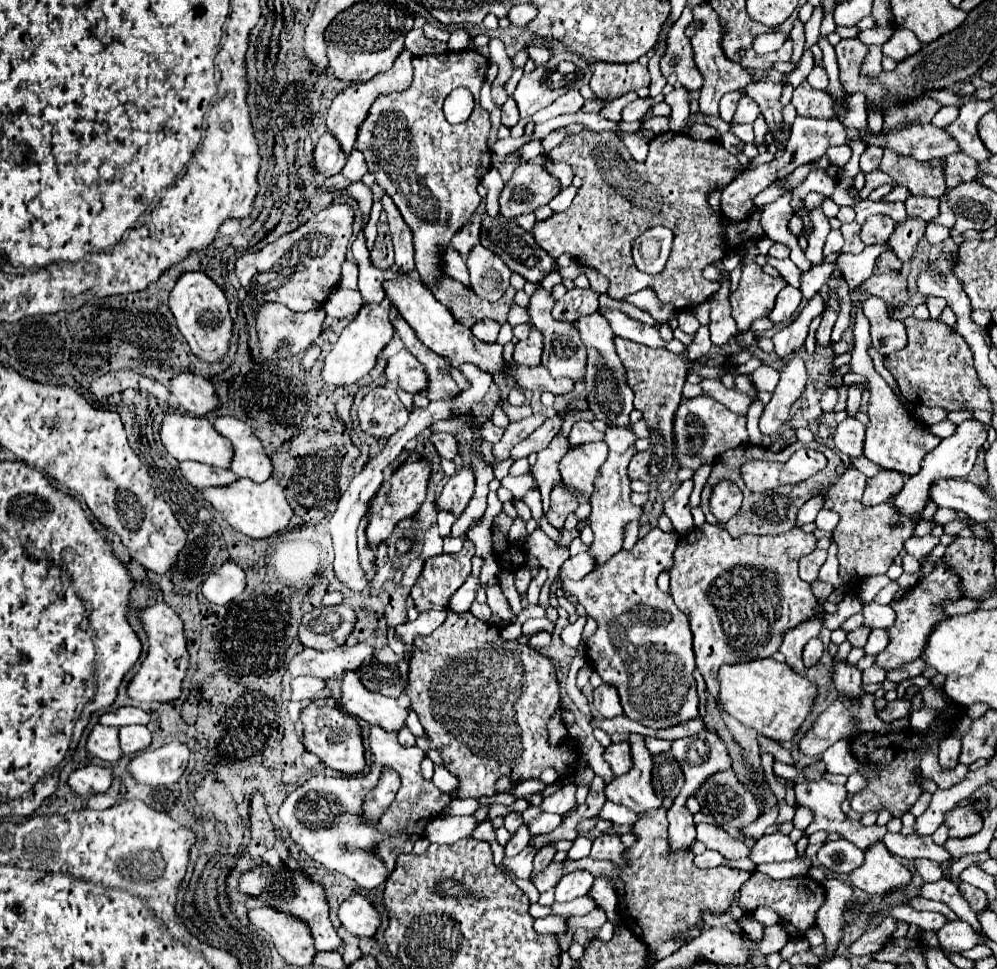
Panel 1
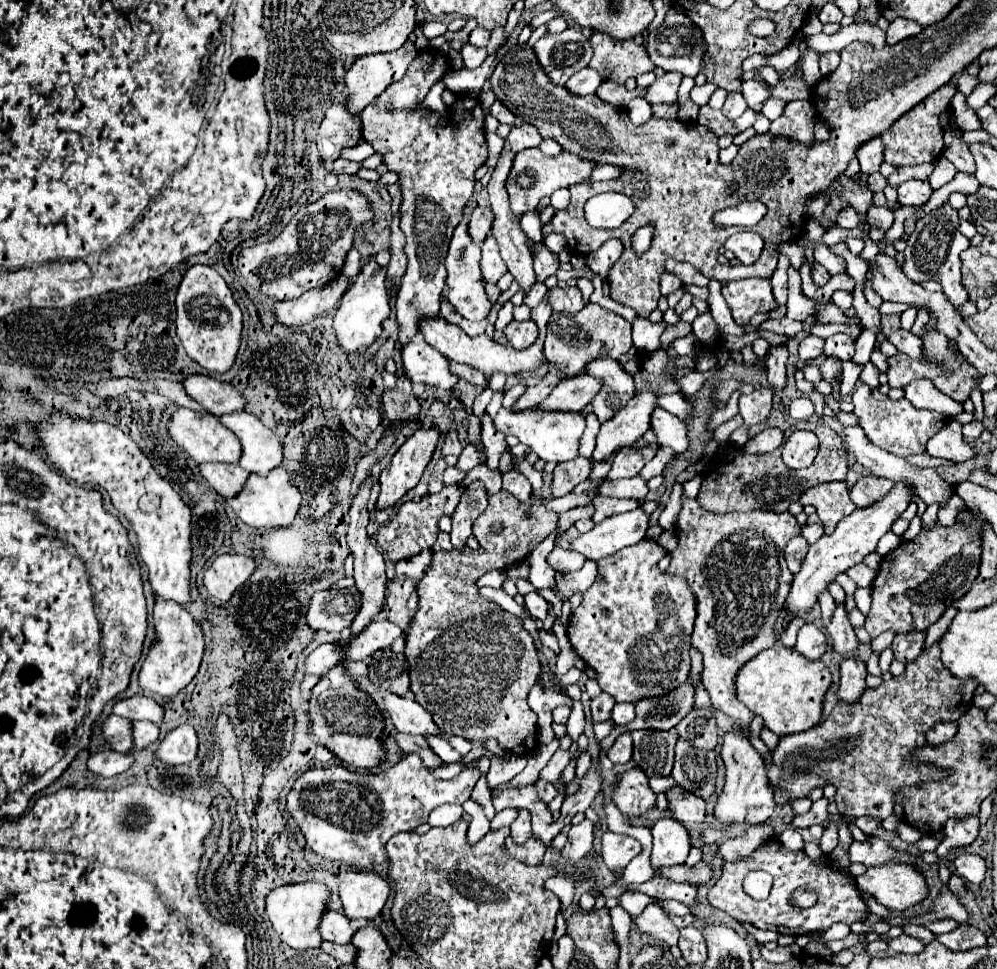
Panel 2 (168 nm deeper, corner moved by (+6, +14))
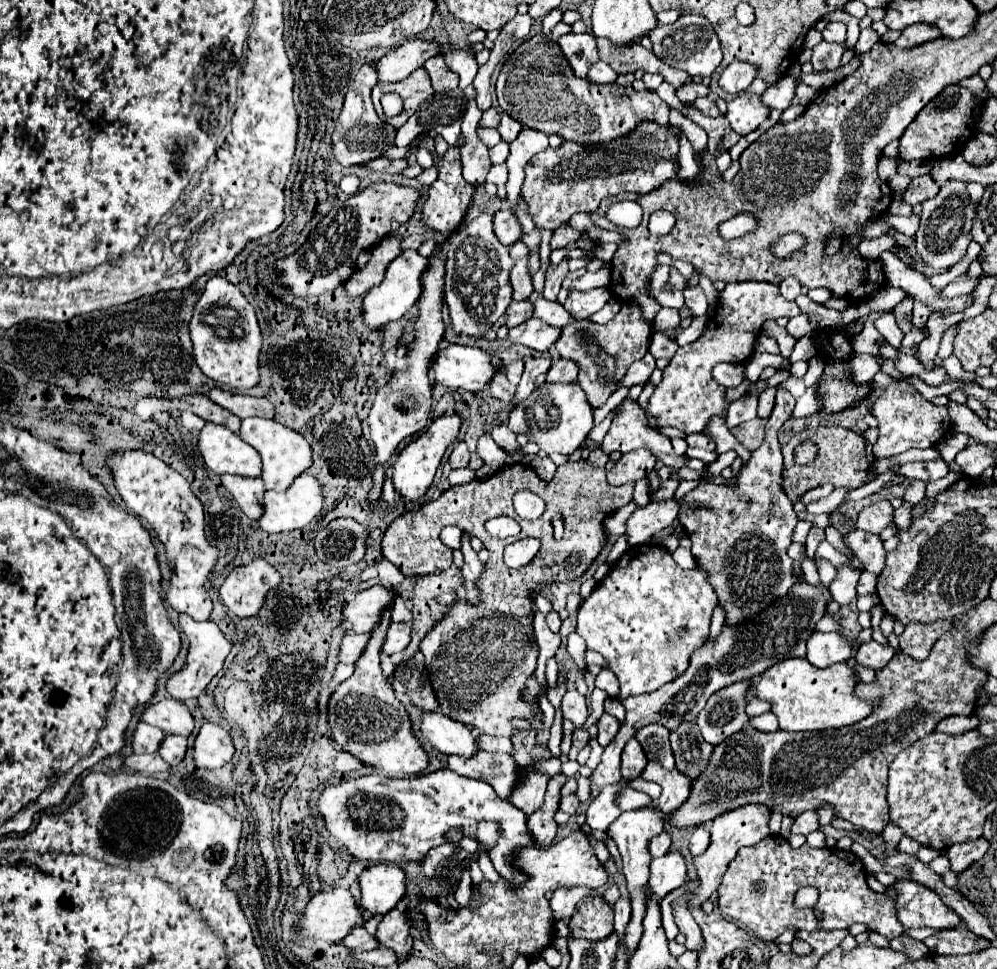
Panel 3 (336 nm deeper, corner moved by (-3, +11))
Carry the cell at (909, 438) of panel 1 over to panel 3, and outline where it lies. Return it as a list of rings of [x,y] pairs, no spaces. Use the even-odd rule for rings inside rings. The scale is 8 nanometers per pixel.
[[[891,382],[885,394],[873,404],[873,416],[879,422],[879,440],[873,446],[877,458],[889,458],[909,448],[931,448],[951,430],[947,406],[931,404],[909,382]]]

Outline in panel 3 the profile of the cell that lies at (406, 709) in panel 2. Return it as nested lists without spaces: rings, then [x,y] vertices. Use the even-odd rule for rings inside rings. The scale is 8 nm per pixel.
[[[425,712],[421,734],[443,754],[471,758],[479,752],[473,728],[439,712]]]

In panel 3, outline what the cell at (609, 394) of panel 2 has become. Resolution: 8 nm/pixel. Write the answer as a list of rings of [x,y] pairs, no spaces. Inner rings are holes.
[[[623,402],[613,418],[613,424],[601,444],[605,452],[627,454],[637,448],[651,450],[665,466],[671,468],[671,474],[681,470],[687,464],[685,454],[675,454],[671,440],[661,432],[647,426],[647,418],[639,402]]]

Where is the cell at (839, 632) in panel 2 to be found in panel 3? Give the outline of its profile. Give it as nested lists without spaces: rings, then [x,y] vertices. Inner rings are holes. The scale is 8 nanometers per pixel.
[[[849,566],[837,568],[837,576],[829,586],[833,600],[837,600],[841,606],[845,606],[853,598],[857,598],[857,590],[855,590],[857,580],[859,580],[859,572],[855,572],[853,568],[849,568]]]

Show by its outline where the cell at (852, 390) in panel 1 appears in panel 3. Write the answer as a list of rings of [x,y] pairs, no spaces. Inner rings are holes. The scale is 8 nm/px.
[[[963,274],[963,276],[955,278],[949,286],[943,288],[943,296],[961,296],[961,294],[969,294],[969,292],[973,292],[973,288],[979,284],[979,280],[981,280],[981,278]]]

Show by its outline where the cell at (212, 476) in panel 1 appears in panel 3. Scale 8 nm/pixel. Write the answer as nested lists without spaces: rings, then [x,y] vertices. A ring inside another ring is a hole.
[[[225,474],[221,476],[223,486],[231,492],[231,496],[235,498],[235,502],[241,506],[241,510],[251,518],[251,520],[259,520],[259,516],[263,514],[263,480],[249,480],[243,476],[231,476]]]

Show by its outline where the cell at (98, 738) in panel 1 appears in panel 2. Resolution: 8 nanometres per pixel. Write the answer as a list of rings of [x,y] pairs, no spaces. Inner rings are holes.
[[[108,715],[102,723],[102,735],[106,745],[112,751],[128,753],[132,749],[132,737],[130,737],[130,721],[118,715]]]

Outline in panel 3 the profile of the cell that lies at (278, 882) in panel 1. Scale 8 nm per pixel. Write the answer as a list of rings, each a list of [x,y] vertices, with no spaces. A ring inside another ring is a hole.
[[[355,928],[345,940],[343,944],[351,950],[375,950],[379,946],[379,942],[375,940],[375,936],[371,936],[365,928]]]

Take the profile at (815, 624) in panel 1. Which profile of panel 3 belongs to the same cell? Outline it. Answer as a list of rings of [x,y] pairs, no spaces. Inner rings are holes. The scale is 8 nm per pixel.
[[[851,530],[845,536],[845,542],[851,546],[851,550],[855,552],[855,556],[863,562],[863,564],[871,564],[871,572],[873,574],[881,574],[881,568],[885,566],[885,550],[883,550],[883,542],[879,540],[879,536],[861,532],[861,530]]]

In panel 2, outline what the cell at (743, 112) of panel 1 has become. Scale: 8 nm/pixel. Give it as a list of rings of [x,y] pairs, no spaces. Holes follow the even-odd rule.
[[[750,79],[750,81],[742,83],[742,95],[744,95],[748,107],[756,107],[768,99],[768,89],[764,89],[764,85],[760,85],[758,81]]]

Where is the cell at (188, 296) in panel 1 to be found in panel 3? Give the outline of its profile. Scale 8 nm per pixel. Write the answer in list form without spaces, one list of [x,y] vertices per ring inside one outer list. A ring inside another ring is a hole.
[[[215,276],[207,282],[207,288],[193,312],[191,338],[195,344],[195,362],[205,376],[241,390],[259,384],[259,352],[263,346],[263,334],[257,324],[255,308],[239,288],[225,278]]]

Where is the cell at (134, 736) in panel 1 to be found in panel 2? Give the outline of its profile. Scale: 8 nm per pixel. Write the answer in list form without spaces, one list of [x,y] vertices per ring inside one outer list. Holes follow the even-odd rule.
[[[132,721],[132,741],[134,749],[142,749],[154,741],[158,741],[160,729],[150,721]]]

